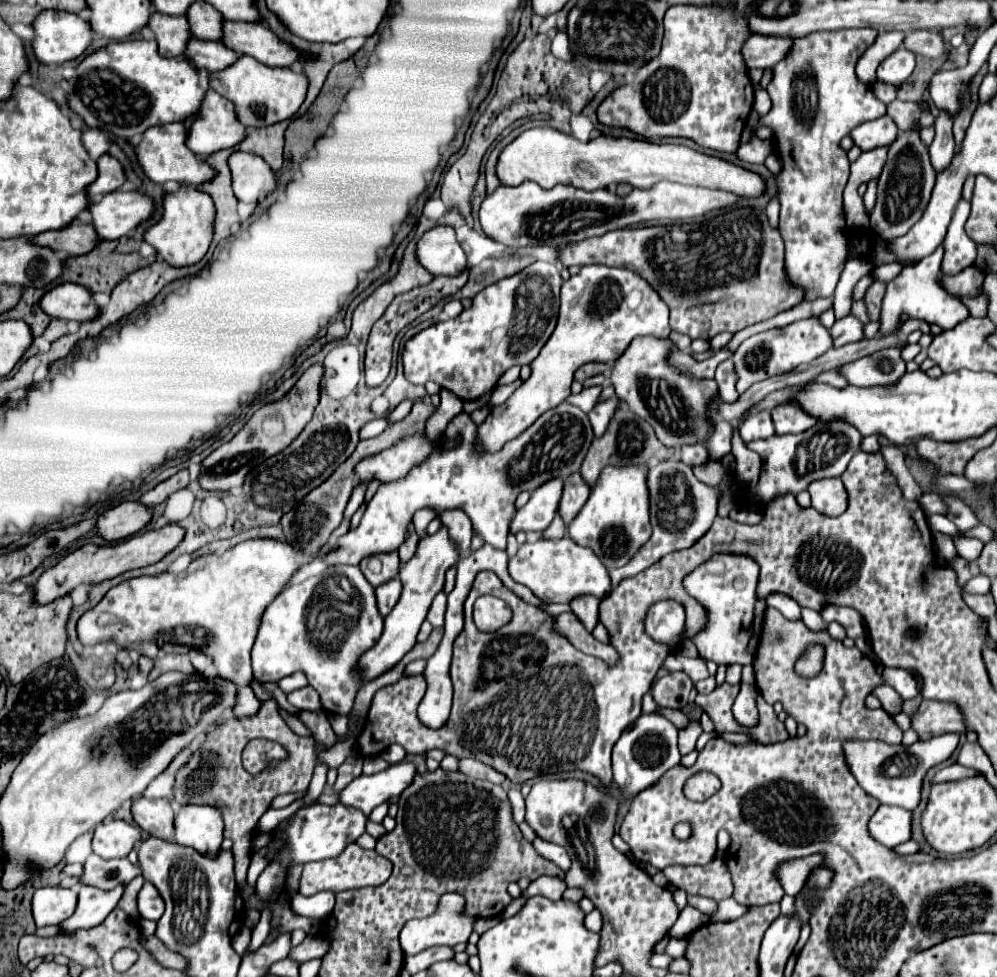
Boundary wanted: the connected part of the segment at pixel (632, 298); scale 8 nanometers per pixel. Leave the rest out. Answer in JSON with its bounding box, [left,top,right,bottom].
[477,265,671,453]

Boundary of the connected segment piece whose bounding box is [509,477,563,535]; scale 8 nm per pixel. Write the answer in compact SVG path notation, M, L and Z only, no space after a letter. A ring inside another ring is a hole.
M559 477L537 487L531 499L521 509L517 509L509 525L509 531L513 535L519 531L545 531L555 517L561 491L563 491L563 479Z

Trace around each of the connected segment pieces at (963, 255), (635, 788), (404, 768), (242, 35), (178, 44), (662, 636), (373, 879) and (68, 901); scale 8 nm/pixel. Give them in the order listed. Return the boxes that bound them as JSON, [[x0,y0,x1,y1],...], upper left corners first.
[[941,199,977,273],[613,713,681,799],[337,763,415,815],[221,21,299,67],[147,13,189,57],[645,599,685,651],[301,843,391,895],[33,887,77,927]]

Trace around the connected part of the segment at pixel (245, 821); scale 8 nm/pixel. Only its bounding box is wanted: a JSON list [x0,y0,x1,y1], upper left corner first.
[173,699,317,895]

